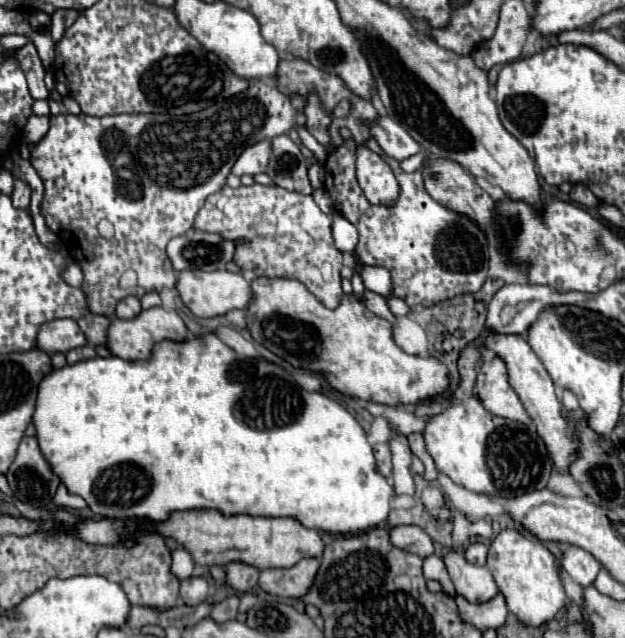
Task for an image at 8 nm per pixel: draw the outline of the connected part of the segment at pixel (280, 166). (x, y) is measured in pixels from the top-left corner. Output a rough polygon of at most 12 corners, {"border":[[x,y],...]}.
{"border":[[275,136],[267,176],[291,192],[311,194],[307,162],[287,136]]}

